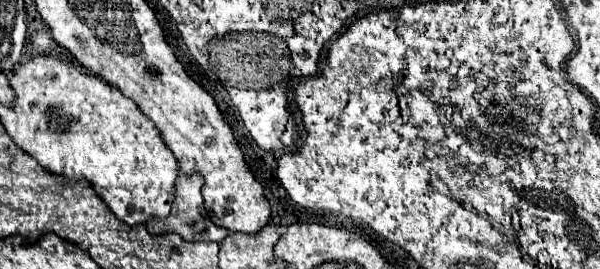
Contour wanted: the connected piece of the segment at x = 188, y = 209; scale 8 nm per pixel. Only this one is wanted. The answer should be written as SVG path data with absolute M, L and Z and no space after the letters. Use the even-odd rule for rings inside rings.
M179 170L179 178L175 180L175 202L173 202L171 214L167 218L149 218L147 230L151 234L177 232L181 238L185 238L189 242L203 242L203 240L221 242L223 238L227 238L229 230L223 230L221 226L213 226L211 218L207 218L201 188L203 188L203 178L199 178L199 174L191 174L191 178L187 178L187 174L181 174L181 170Z

